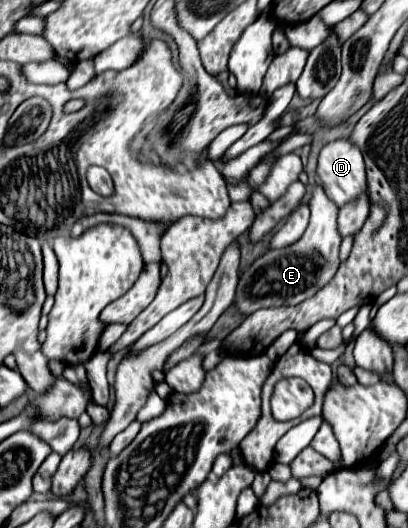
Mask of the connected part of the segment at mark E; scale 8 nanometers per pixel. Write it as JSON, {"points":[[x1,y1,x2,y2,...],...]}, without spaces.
{"points":[[320,182,312,190,310,210,312,210,310,224,298,242,262,254,240,274,234,306,240,308,242,314,252,314,260,308,276,308,282,304,296,306,298,302,312,298,320,288,324,288,334,278,340,266,340,242,342,242,336,220,338,206,326,196]]}

